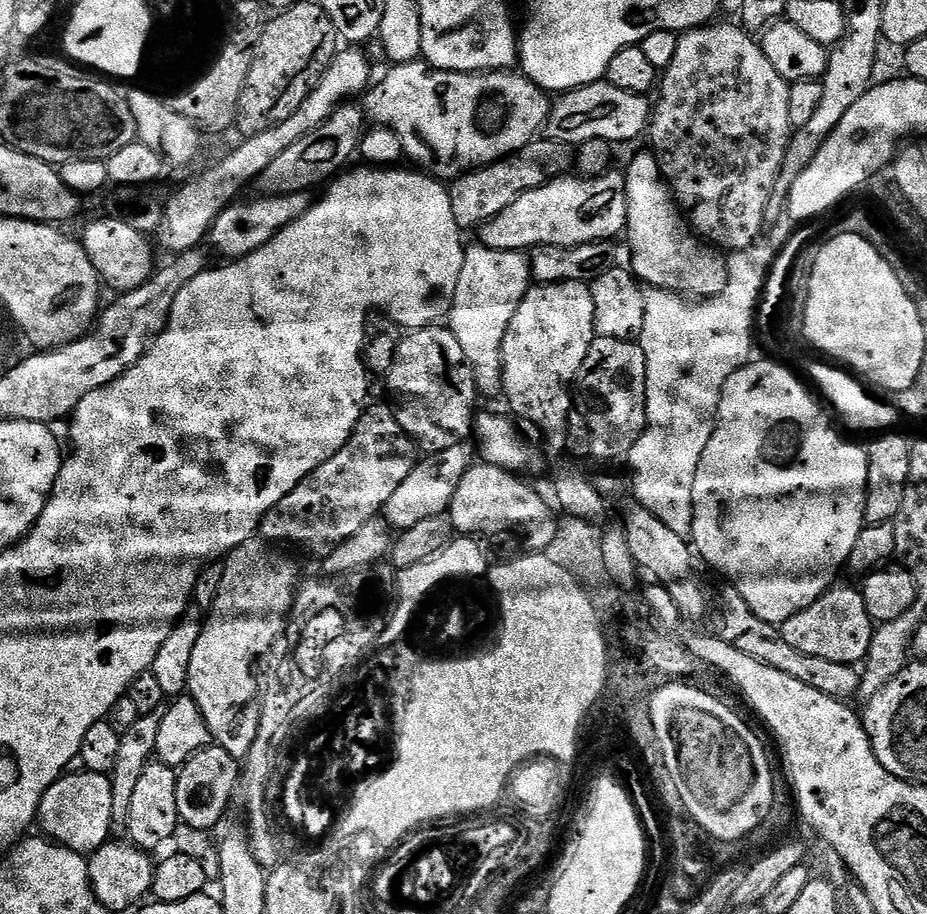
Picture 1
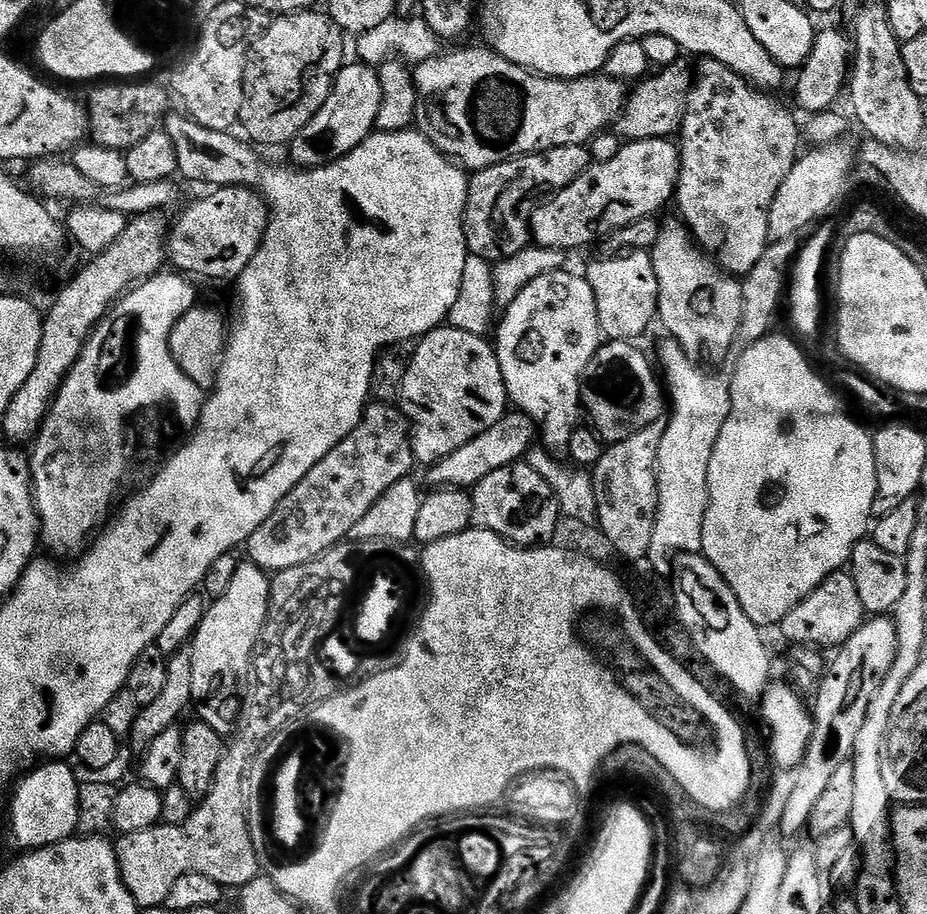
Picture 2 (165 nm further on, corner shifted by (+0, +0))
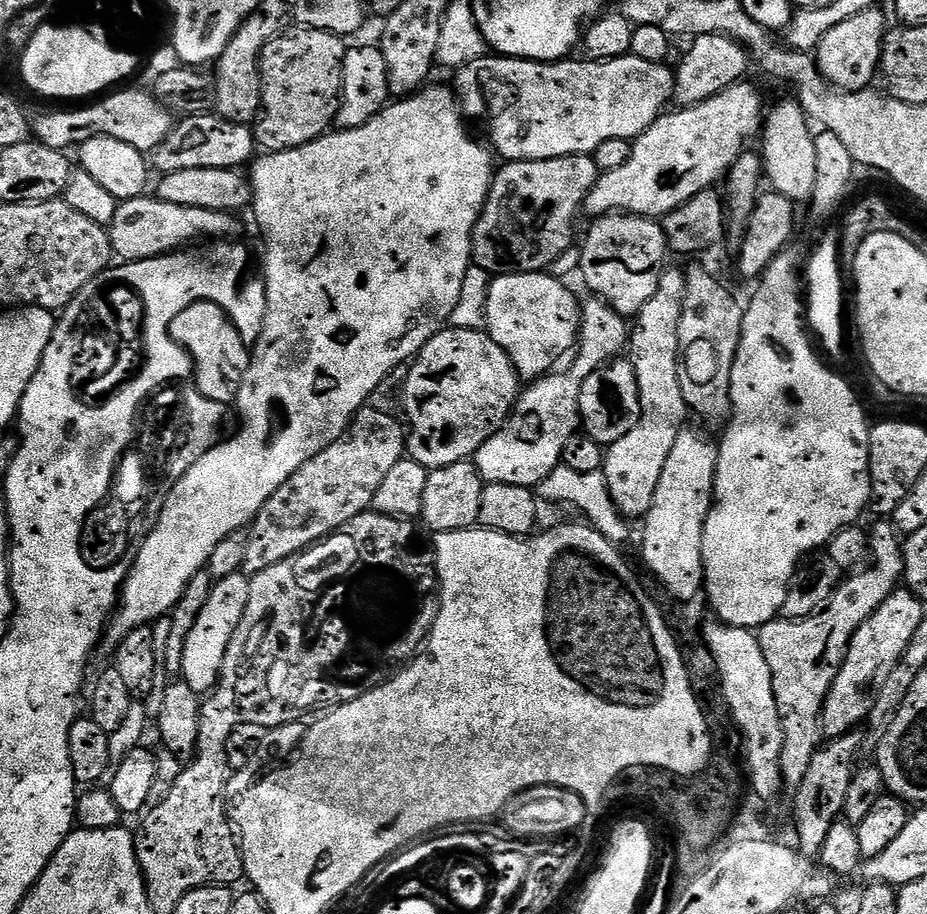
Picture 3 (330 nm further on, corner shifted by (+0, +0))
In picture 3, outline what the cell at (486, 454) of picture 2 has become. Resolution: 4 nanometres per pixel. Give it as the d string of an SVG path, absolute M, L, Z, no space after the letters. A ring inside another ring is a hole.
M585 299L582 304L580 339L574 352L576 361L565 372L556 370L531 381L516 397L516 405L504 425L476 451L475 466L488 484L535 489L555 468L561 467L568 448L582 428L580 391L586 378L602 364L617 359L623 353L620 351L629 347L629 321L615 312L608 301L588 299L592 300Z

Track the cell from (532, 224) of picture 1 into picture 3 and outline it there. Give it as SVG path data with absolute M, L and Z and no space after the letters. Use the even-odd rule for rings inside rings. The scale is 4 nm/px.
M749 82L732 84L717 96L711 96L706 102L696 104L692 108L680 108L676 112L656 119L655 123L637 136L632 144L632 153L625 165L618 170L603 173L597 180L590 194L584 199L583 211L589 212L589 217L606 216L609 214L631 214L662 218L667 212L673 212L678 206L690 202L694 194L709 191L716 183L723 181L734 162L743 156L752 139L761 135L766 123L766 104L764 96Z

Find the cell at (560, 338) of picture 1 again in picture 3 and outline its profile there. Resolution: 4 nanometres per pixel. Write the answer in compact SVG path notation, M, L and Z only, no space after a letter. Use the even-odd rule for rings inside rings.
M547 271L542 272L510 272L500 274L488 288L488 301L484 304L484 316L488 319L486 331L502 350L512 360L516 367L516 373L525 381L538 380L542 376L549 375L557 367L556 364L564 355L571 353L577 347L580 339L580 318L582 304L576 296L567 288L563 279L557 278Z

